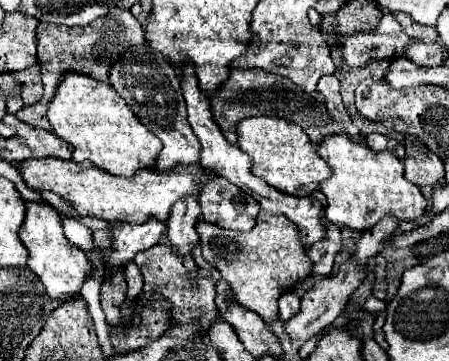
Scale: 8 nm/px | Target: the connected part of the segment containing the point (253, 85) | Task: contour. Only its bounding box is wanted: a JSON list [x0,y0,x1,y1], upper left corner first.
[208,70,346,146]

